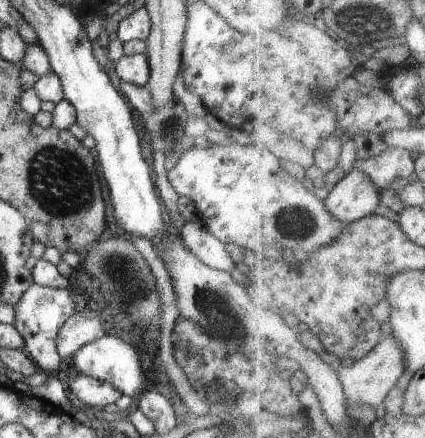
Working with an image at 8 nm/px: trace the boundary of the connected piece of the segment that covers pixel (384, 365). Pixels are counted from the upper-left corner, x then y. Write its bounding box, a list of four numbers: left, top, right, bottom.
[321,332,408,408]

